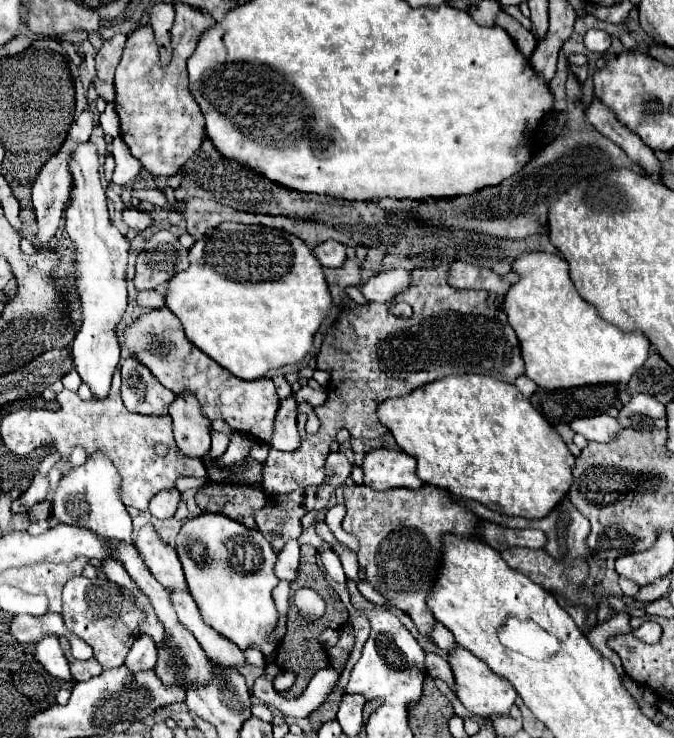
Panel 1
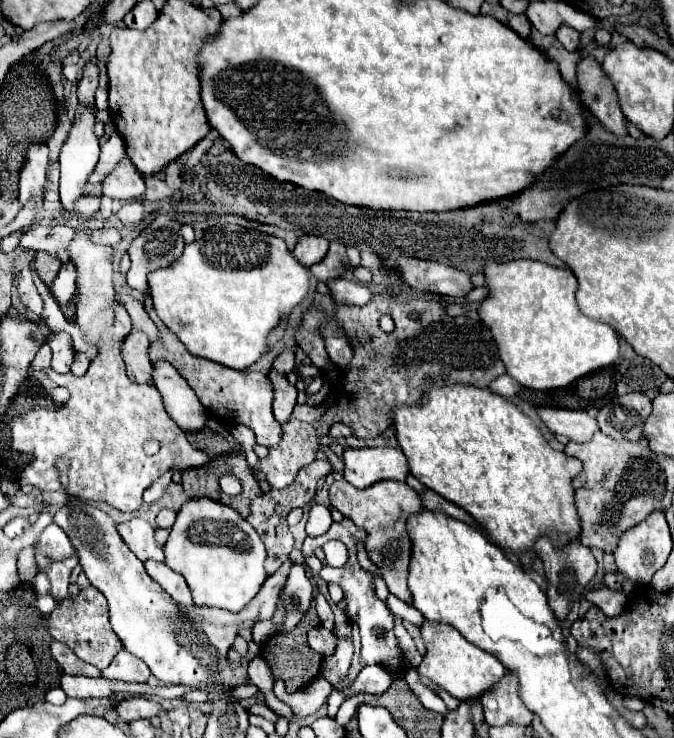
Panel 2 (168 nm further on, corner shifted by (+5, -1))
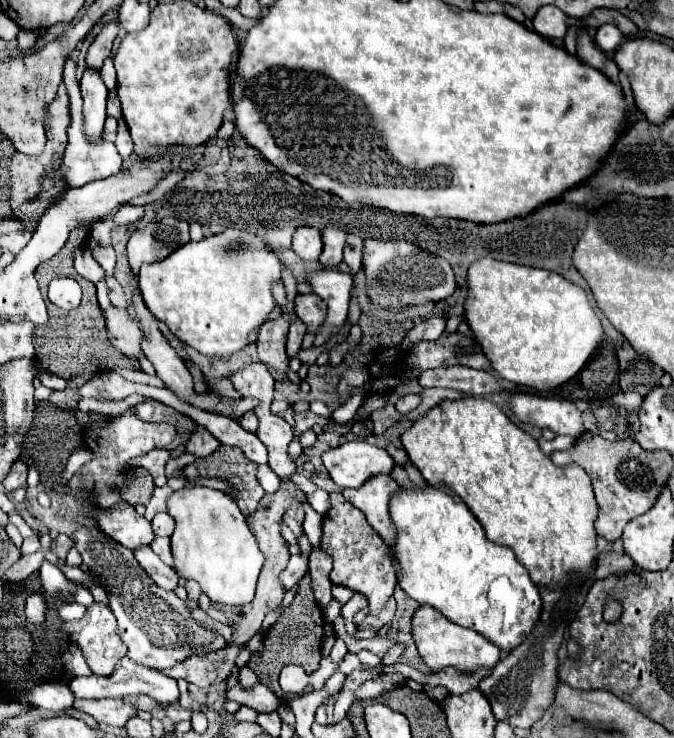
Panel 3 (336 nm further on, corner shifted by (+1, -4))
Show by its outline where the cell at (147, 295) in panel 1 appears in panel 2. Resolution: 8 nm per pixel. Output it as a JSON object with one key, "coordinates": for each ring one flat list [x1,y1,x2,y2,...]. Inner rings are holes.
{"coordinates":[[116,290,116,301,120,304,124,304,124,308,128,310,130,318,132,318,132,326,134,330,142,330,148,334,150,342,154,342,154,338,158,338,158,328,156,324,148,318,148,312,142,304,142,300,136,300,131,295,124,294,122,290]]}

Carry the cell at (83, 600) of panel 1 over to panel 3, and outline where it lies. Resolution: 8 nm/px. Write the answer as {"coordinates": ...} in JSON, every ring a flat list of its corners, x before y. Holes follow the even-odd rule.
{"coordinates":[[94,603,88,607,86,615,78,621,68,621,64,623,62,627,68,635,72,635,74,643,82,649,82,655,86,657,86,663,88,667,92,669,92,673,96,675,110,675,114,665,126,655,126,645,122,643,120,635,118,635,118,623,116,623,116,617,114,613,110,611,108,605,102,605,102,603]]}

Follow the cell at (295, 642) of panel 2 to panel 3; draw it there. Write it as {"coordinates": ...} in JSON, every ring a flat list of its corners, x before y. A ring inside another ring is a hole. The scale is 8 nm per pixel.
{"coordinates":[[304,577,304,581,298,583,298,591,294,601,284,609,282,617,276,625,272,625,264,635,264,647,262,651,254,653,248,661,248,669,252,669,258,677,258,681,266,687,270,687,280,699,290,699,288,693,284,693,278,685,278,675,286,665,300,665,306,673,314,673,320,665,320,641,324,637,324,615,318,603,312,595,310,577]]}

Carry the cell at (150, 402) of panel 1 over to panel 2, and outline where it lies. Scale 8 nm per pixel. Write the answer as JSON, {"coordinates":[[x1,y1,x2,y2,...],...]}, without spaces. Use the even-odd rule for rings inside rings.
{"coordinates":[[130,332,122,344,128,378,136,384,152,382,152,364,148,362,148,336,144,332]]}

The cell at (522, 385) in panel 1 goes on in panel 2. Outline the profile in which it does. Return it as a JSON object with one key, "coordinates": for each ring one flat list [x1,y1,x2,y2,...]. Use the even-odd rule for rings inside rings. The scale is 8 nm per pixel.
{"coordinates":[[502,374,500,378,494,378,494,382,492,382,488,388,494,390,494,392,498,392,498,394,504,396,504,398,512,398,512,396,516,396,516,394,520,392,522,386,520,386,512,376]]}

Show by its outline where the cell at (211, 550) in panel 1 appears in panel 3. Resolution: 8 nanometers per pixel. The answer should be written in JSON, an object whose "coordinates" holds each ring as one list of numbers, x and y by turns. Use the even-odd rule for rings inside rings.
{"coordinates":[[194,485,174,491,166,505,170,517,176,521,172,533,172,555,180,575,188,581,196,581,216,603,246,605,252,601,264,555,260,553,256,537,252,537,246,517,236,501,222,491]]}

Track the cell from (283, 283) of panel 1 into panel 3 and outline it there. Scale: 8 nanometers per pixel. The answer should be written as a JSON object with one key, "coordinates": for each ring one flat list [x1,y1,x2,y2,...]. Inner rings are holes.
{"coordinates":[[226,229,224,233,204,237,202,241,190,241,184,247,170,253,164,261,142,265,138,273,140,293,146,307,156,319,166,323,170,331,186,345,194,347,204,355,228,357,242,351,248,345,248,333,254,327,260,327,270,311,276,307,272,297,272,283,282,275,282,263,272,253,266,243,248,231]]}

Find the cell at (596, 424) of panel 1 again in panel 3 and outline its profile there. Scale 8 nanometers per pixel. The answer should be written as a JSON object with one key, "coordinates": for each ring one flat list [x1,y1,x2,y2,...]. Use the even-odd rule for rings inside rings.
{"coordinates":[[512,393,508,405,520,421,540,429,552,429,556,435,570,435,578,439,584,433,584,425,580,421,582,413,570,401]]}

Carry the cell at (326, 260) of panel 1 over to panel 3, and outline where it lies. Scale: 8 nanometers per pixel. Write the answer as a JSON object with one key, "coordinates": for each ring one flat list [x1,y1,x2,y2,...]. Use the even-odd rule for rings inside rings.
{"coordinates":[[298,227,292,239,292,249,304,261,318,261,322,253,322,235,314,227]]}

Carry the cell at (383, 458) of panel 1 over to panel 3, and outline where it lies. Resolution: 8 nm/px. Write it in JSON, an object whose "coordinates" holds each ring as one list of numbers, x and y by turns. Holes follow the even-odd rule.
{"coordinates":[[346,441,322,455,332,481,344,489,356,489,378,473,390,473,394,459,366,441]]}

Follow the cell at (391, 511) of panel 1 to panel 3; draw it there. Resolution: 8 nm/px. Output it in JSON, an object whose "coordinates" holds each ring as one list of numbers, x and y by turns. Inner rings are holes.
{"coordinates":[[376,475,368,479,358,489,344,489,344,499,364,511,366,519,374,527,374,531,388,543,388,547,394,547,394,531,392,519,388,515,388,501,398,491,398,483,390,475]]}

